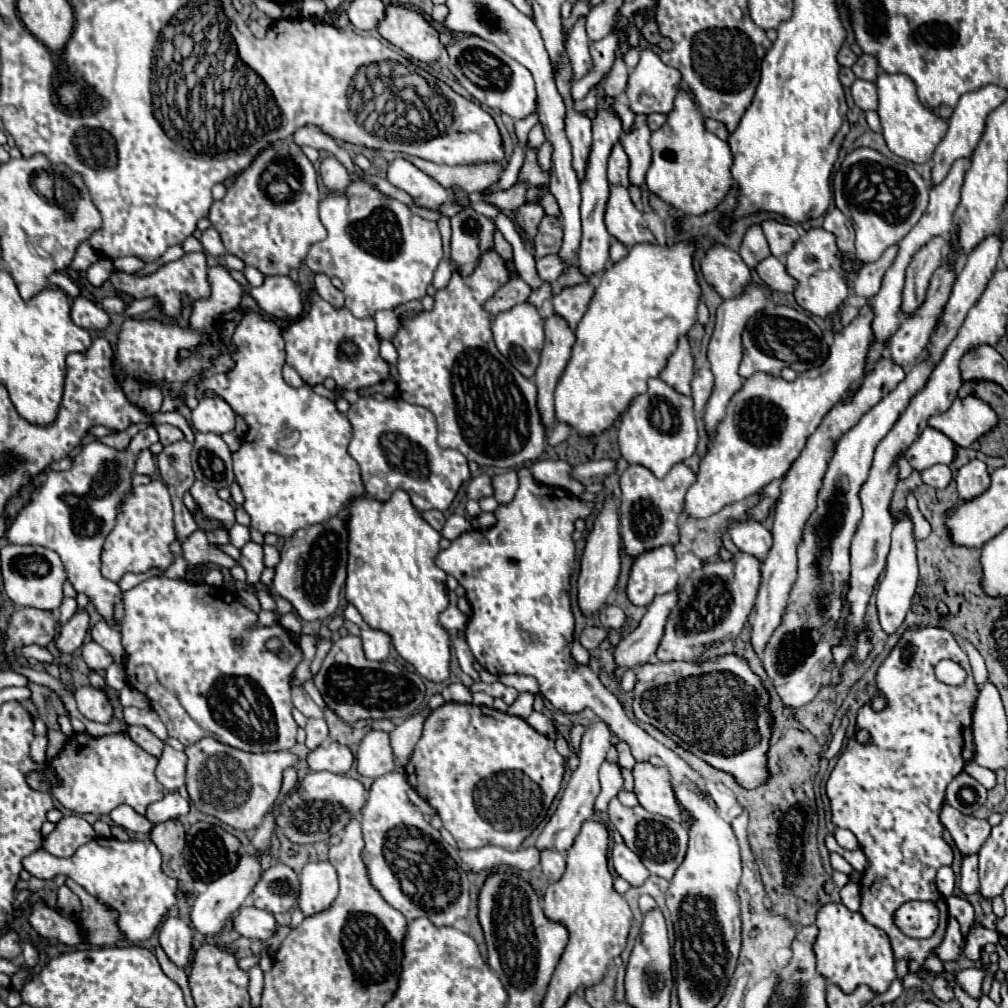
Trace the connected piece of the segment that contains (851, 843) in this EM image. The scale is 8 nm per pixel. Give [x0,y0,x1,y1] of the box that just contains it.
[835,829,859,851]

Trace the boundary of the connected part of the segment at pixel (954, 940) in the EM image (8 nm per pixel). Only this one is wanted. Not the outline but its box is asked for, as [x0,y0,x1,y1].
[935,916,963,961]

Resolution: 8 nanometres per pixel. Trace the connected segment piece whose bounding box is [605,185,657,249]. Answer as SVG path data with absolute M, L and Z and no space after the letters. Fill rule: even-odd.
M619 185L611 187L611 197L605 211L605 223L607 231L615 239L619 239L627 249L631 249L635 243L657 243L641 211L637 211L633 201L629 199L625 187Z

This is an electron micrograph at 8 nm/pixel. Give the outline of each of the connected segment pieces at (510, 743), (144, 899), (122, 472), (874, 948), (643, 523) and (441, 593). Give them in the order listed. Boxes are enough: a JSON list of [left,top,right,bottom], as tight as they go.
[[405,703,565,851],[23,837,177,941],[5,427,157,631],[813,903,895,993],[621,463,697,557],[345,489,451,681]]

